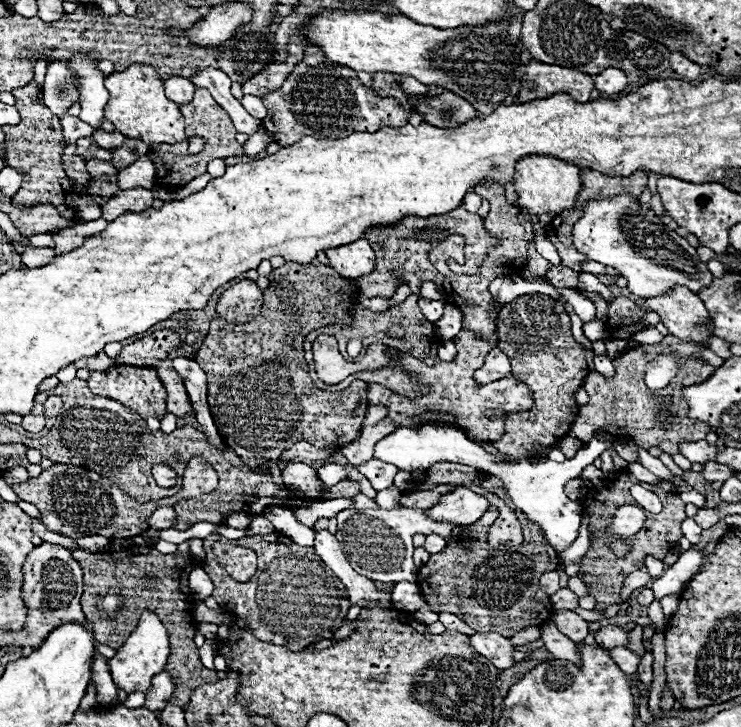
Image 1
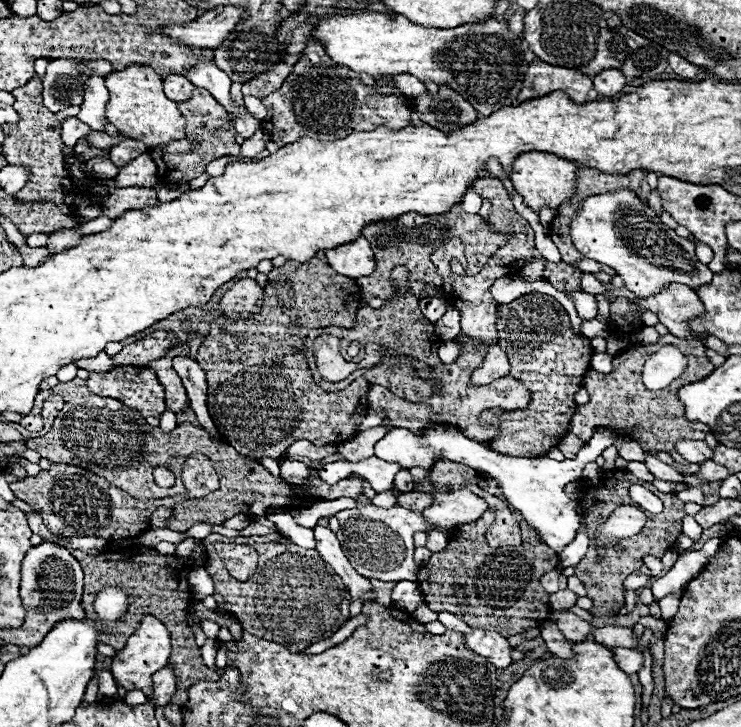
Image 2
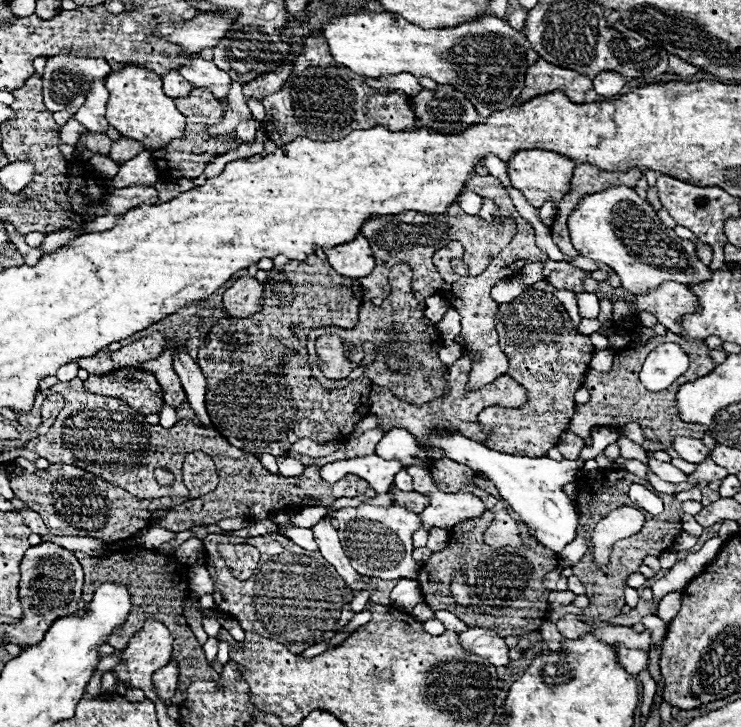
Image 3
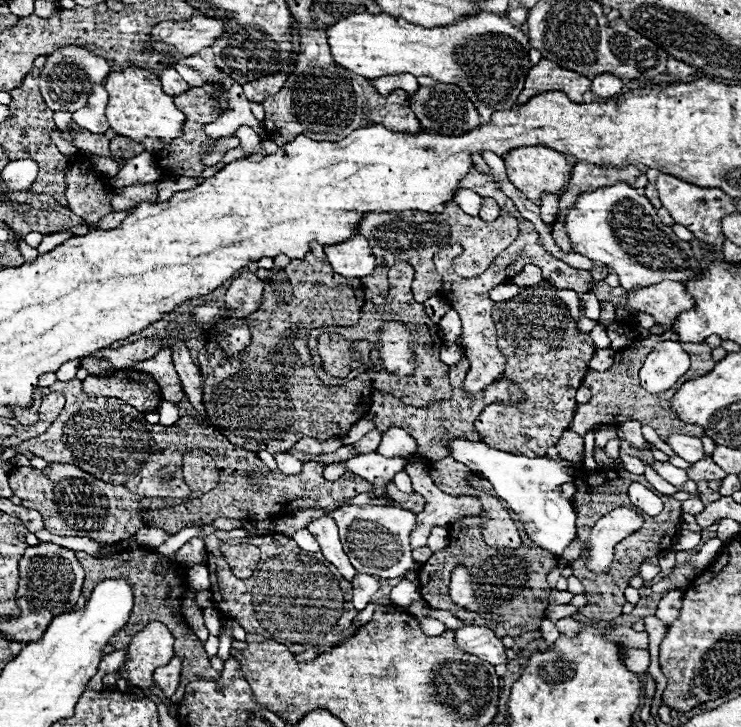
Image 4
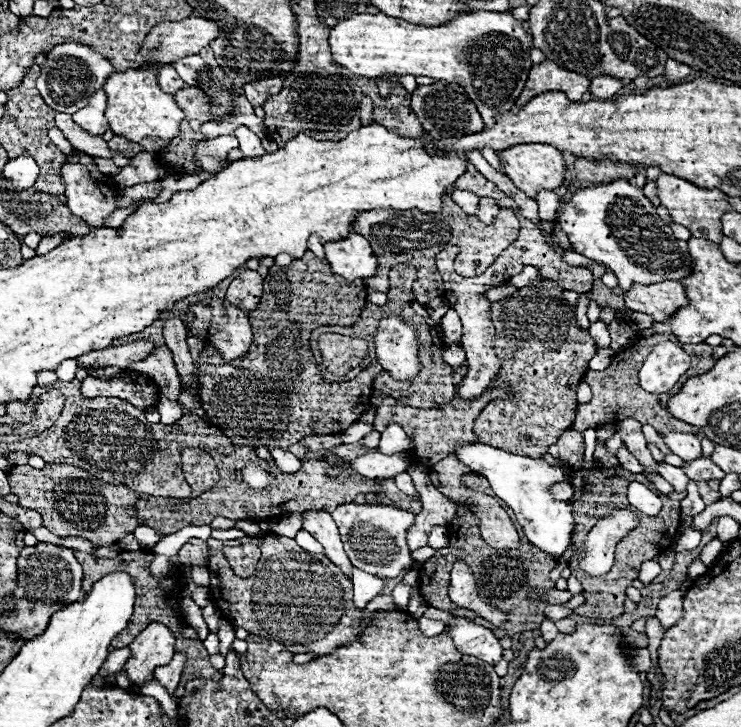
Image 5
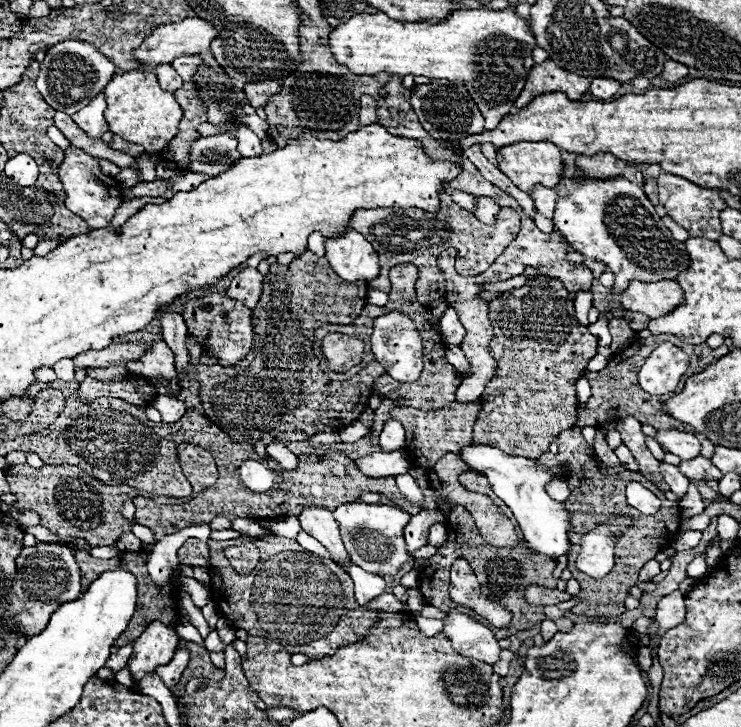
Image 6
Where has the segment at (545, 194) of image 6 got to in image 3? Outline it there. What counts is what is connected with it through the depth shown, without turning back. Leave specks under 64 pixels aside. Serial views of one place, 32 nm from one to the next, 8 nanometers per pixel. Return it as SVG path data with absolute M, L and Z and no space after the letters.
M546 200L546 204L540 208L540 218L546 226L552 226L554 224L554 218L556 218L556 204L554 200Z

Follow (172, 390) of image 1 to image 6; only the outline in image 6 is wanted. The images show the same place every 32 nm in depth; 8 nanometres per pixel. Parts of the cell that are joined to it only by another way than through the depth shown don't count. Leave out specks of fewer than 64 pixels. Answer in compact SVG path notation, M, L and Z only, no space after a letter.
M162 338L152 340L150 348L140 360L126 364L132 374L140 376L154 376L158 380L170 380L170 388L178 388L178 372L174 368L174 352Z

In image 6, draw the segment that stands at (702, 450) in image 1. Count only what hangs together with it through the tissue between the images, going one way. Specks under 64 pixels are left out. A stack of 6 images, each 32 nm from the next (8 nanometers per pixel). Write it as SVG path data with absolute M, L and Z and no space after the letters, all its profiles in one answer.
M656 430L656 440L662 444L666 452L672 452L682 460L690 460L700 454L700 440L692 432Z

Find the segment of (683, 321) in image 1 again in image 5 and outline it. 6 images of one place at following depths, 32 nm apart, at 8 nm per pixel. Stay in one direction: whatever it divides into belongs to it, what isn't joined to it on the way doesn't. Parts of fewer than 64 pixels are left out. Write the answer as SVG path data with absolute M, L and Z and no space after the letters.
M664 280L648 286L632 284L624 294L626 310L648 314L654 320L664 320L686 304L686 292L676 280Z

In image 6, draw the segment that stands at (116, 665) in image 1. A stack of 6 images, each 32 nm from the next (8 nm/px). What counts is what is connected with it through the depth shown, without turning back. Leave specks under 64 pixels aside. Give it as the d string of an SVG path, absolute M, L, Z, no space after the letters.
M150 622L146 630L134 640L134 654L128 660L132 678L138 682L154 668L168 664L178 648L178 634L164 622Z

